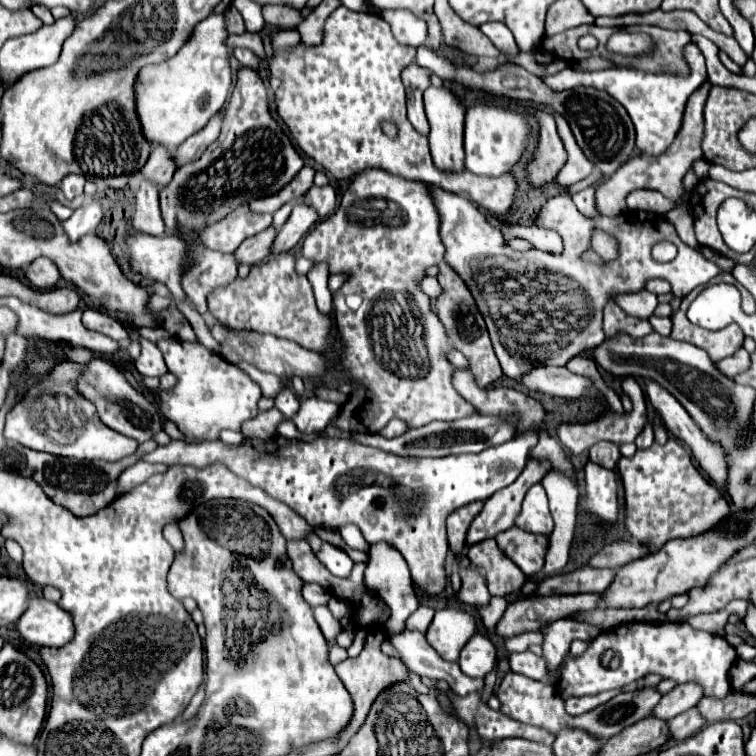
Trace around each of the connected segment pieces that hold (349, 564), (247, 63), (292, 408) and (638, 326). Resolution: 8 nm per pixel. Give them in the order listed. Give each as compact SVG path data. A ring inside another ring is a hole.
M326 545L324 551L316 553L318 559L324 563L324 567L336 575L336 577L348 577L352 573L352 567L354 567L354 561L348 557L346 551L340 551L340 555L336 555L336 547L332 545Z
M236 49L234 57L236 57L244 67L250 67L250 69L258 69L258 65L260 65L260 59L258 59L252 51L248 51L248 49Z
M284 387L278 395L276 395L276 409L280 409L286 417L292 417L296 411L298 411L298 405L300 405L300 401L296 399L296 395L292 393L292 389L288 389L288 387Z
M608 303L604 307L604 333L606 333L606 337L612 337L612 335L618 335L620 331L624 331L632 337L644 337L644 335L652 333L652 327L648 321L636 319L632 315L624 313L618 305Z

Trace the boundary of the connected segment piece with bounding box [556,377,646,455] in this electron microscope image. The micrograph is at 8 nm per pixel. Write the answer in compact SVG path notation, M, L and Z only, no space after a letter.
M626 377L622 381L622 389L624 393L630 395L632 399L632 411L630 413L624 413L624 415L618 415L614 413L610 407L604 409L604 413L596 419L596 421L588 421L588 423L558 423L556 425L556 435L560 439L560 443L574 455L580 455L584 451L588 451L588 447L592 443L598 443L598 441L612 441L612 443L618 443L618 445L624 445L624 443L632 443L638 433L644 429L646 425L646 401L644 401L644 391L640 387L639 383L633 377Z

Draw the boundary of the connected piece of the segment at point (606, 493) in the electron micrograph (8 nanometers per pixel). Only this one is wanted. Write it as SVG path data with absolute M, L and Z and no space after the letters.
M588 463L586 471L586 499L580 503L580 511L600 517L602 521L616 521L618 517L618 495L616 475L596 463Z

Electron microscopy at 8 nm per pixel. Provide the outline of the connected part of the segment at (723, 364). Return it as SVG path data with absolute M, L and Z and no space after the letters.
M740 347L740 349L736 351L736 355L730 355L730 357L722 359L722 361L716 361L714 365L716 365L716 369L720 369L726 377L732 377L732 375L738 375L740 371L746 371L748 361L750 361L748 351L746 351L744 347Z

